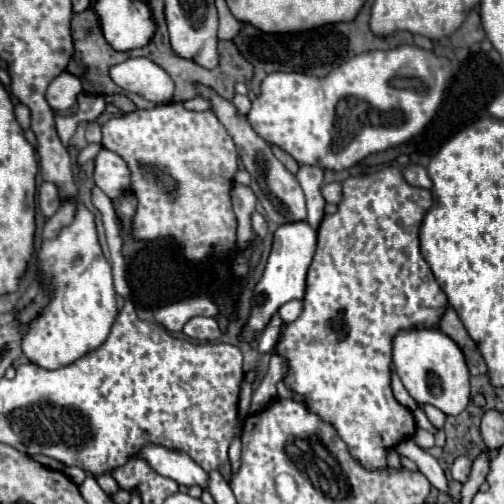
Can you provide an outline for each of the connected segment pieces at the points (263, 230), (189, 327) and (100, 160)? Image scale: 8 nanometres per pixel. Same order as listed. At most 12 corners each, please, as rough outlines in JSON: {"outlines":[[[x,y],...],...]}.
{"outlines":[[[255,211],[251,215],[255,233],[261,239],[267,235],[265,217]],[[191,317],[183,333],[197,341],[217,341],[213,317]],[[109,149],[97,153],[93,177],[109,199],[129,187],[125,161]]]}

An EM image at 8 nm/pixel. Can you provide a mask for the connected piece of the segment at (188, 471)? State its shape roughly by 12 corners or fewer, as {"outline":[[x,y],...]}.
{"outline":[[147,445],[143,457],[159,475],[207,489],[209,473],[187,453]]}

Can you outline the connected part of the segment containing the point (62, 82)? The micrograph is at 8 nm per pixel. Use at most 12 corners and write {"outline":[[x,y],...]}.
{"outline":[[69,71],[51,81],[47,101],[55,111],[67,111],[83,91]]}

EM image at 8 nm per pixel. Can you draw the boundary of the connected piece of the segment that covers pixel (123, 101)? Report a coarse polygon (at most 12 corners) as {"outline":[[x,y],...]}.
{"outline":[[107,95],[105,101],[113,103],[123,113],[135,109],[127,95]]}

